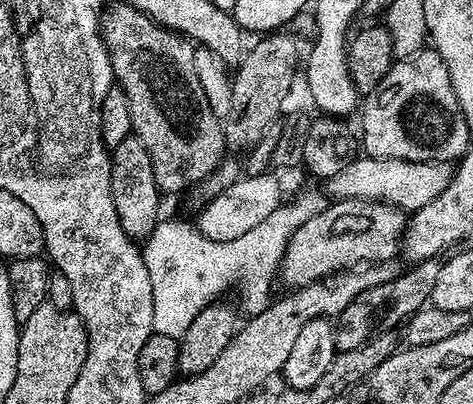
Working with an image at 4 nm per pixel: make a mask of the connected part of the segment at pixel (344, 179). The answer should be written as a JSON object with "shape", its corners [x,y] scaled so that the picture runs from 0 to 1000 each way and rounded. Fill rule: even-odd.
{"shape":[[[753,386],[744,391],[738,408],[721,416],[721,426],[712,426],[712,436],[696,443],[696,460],[708,478],[710,493],[776,490],[782,500],[814,500],[818,507],[833,510],[854,525],[875,525],[899,515],[899,505],[907,505],[907,495],[924,495],[924,485],[932,485],[932,475],[941,475],[956,428],[958,411],[951,401],[875,401],[854,391]]]}

